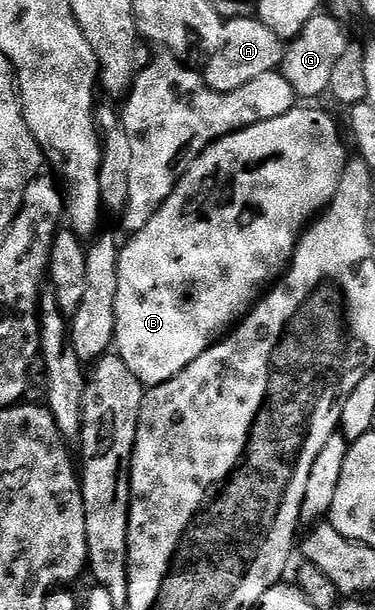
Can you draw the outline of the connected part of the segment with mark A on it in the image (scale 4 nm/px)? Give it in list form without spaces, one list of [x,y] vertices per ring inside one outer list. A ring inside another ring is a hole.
[[[256,17],[234,18],[224,27],[224,42],[218,52],[207,58],[205,69],[202,69],[204,82],[214,91],[238,91],[238,87],[246,87],[250,79],[258,79],[258,75],[277,72],[280,60],[284,58],[285,42],[270,27],[263,25]]]

